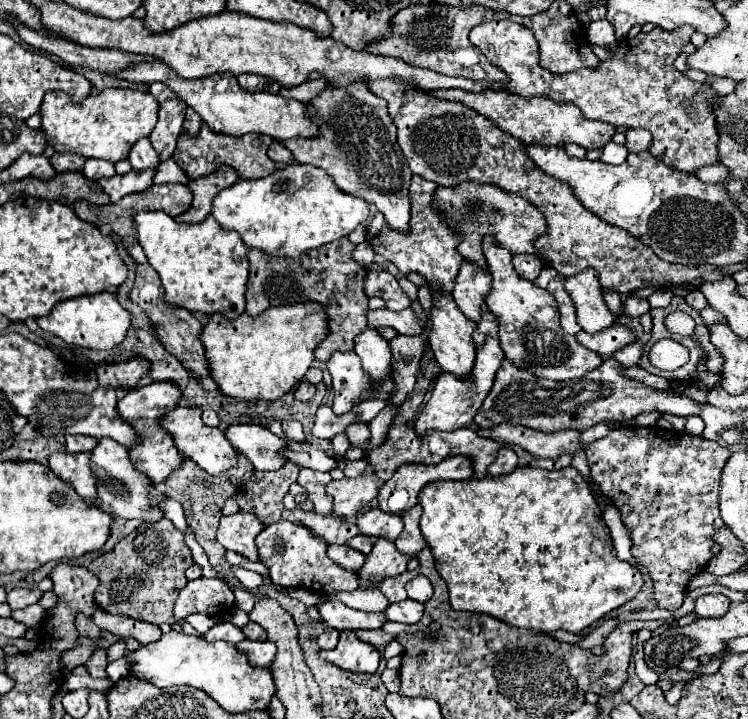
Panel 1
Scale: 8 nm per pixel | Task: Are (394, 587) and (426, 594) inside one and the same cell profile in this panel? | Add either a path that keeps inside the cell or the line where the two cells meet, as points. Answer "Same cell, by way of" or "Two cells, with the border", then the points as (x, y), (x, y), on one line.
Two cells, with the border (407, 597), (405, 585), (408, 582), (411, 582), (416, 576), (421, 575)

